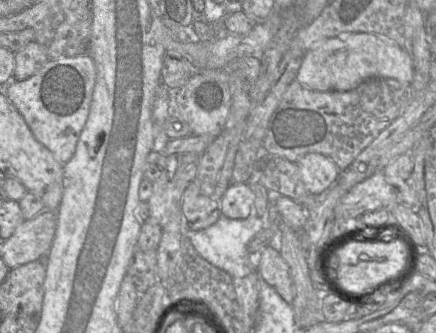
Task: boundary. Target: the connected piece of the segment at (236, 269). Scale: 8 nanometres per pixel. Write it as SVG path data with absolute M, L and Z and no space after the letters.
M252 214L246 219L230 219L220 216L219 219L202 230L186 230L186 237L190 240L196 252L213 266L227 272L232 278L249 275L255 270L255 256L248 251L248 243L264 227L264 219Z

